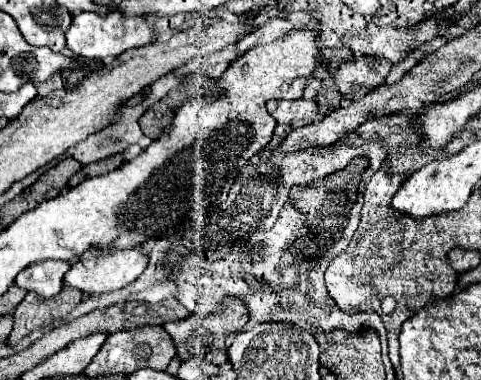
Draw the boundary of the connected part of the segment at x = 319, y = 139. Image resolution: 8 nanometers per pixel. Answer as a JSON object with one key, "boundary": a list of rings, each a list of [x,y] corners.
{"boundary":[[[339,109],[329,113],[323,121],[293,129],[279,145],[279,155],[297,153],[307,147],[327,147],[339,141]]]}

